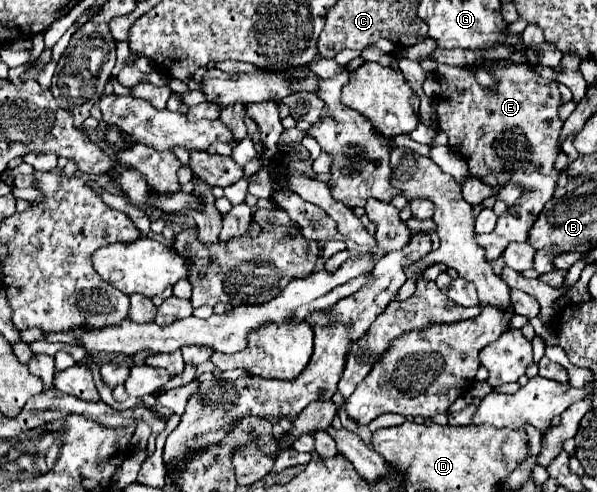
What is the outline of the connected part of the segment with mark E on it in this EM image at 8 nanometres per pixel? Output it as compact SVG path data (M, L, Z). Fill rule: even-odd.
M487 61L483 65L495 77L495 91L477 83L473 65L453 67L439 65L441 95L437 99L439 129L447 135L449 147L463 151L463 157L477 177L509 175L511 183L523 185L525 191L518 204L510 206L498 216L491 233L475 233L477 245L485 249L487 261L501 257L505 247L513 241L525 241L529 225L537 219L545 203L553 197L561 171L555 169L559 155L559 137L563 121L559 119L561 93L555 81L543 79L529 63Z

